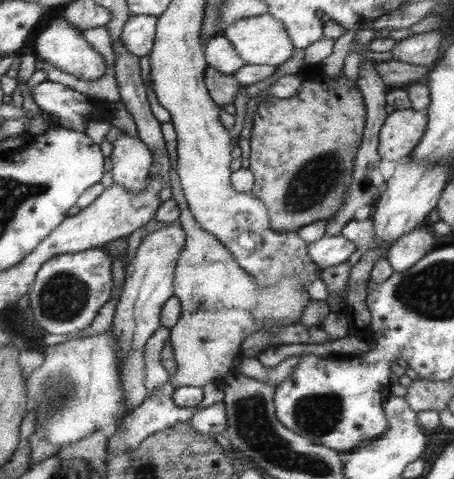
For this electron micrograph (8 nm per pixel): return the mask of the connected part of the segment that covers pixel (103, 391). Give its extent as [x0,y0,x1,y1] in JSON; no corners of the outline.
[25,328,126,449]

